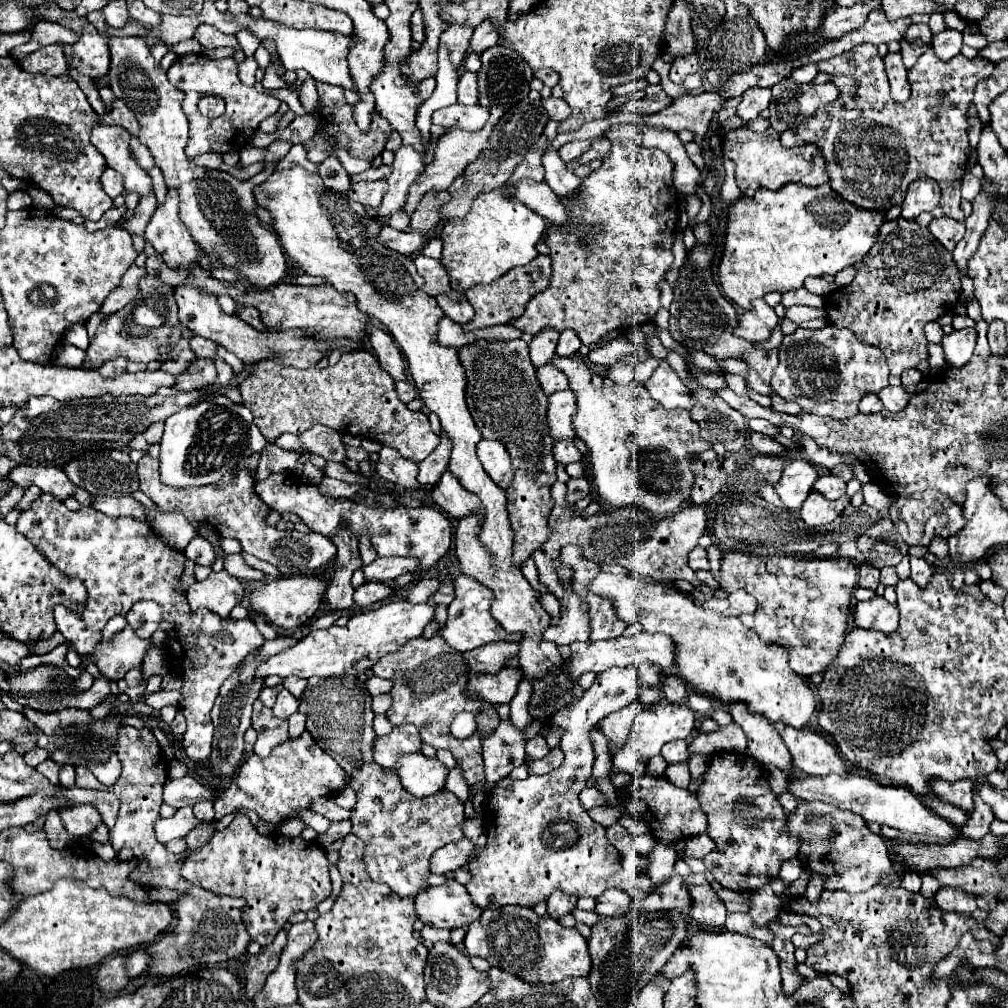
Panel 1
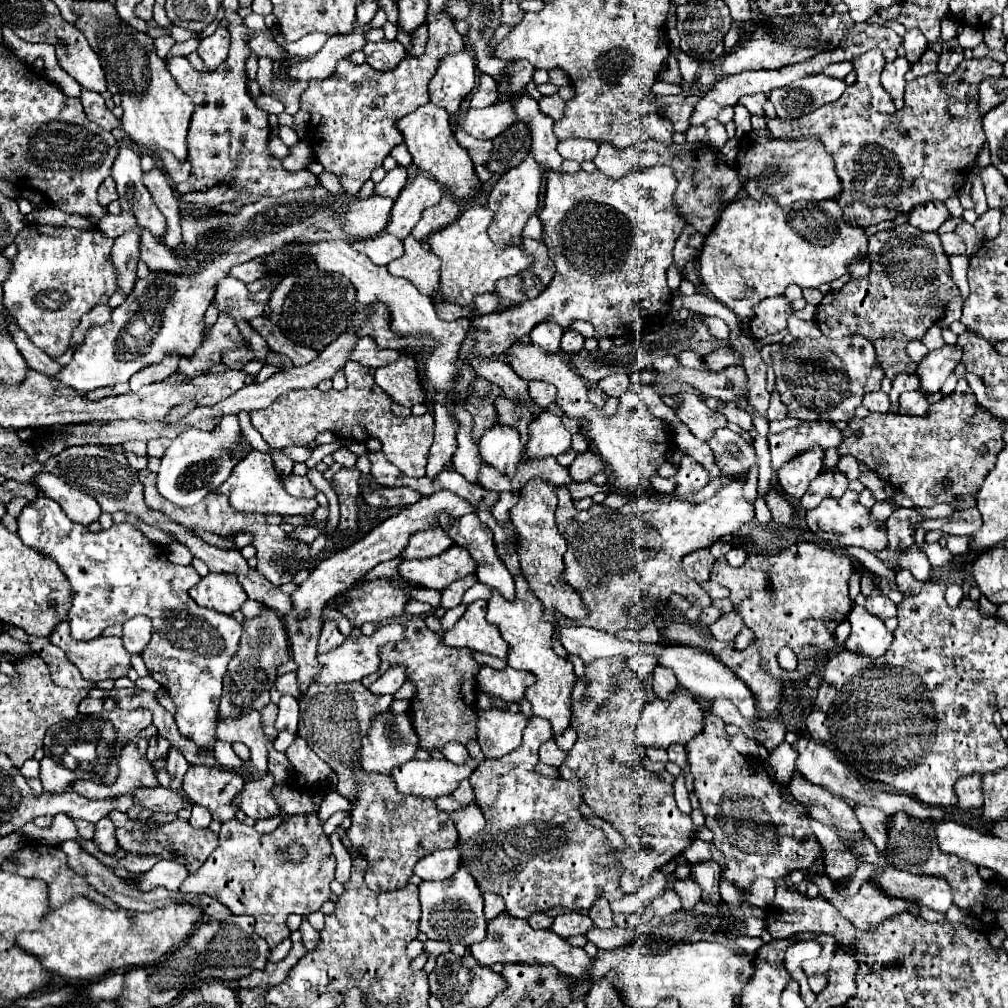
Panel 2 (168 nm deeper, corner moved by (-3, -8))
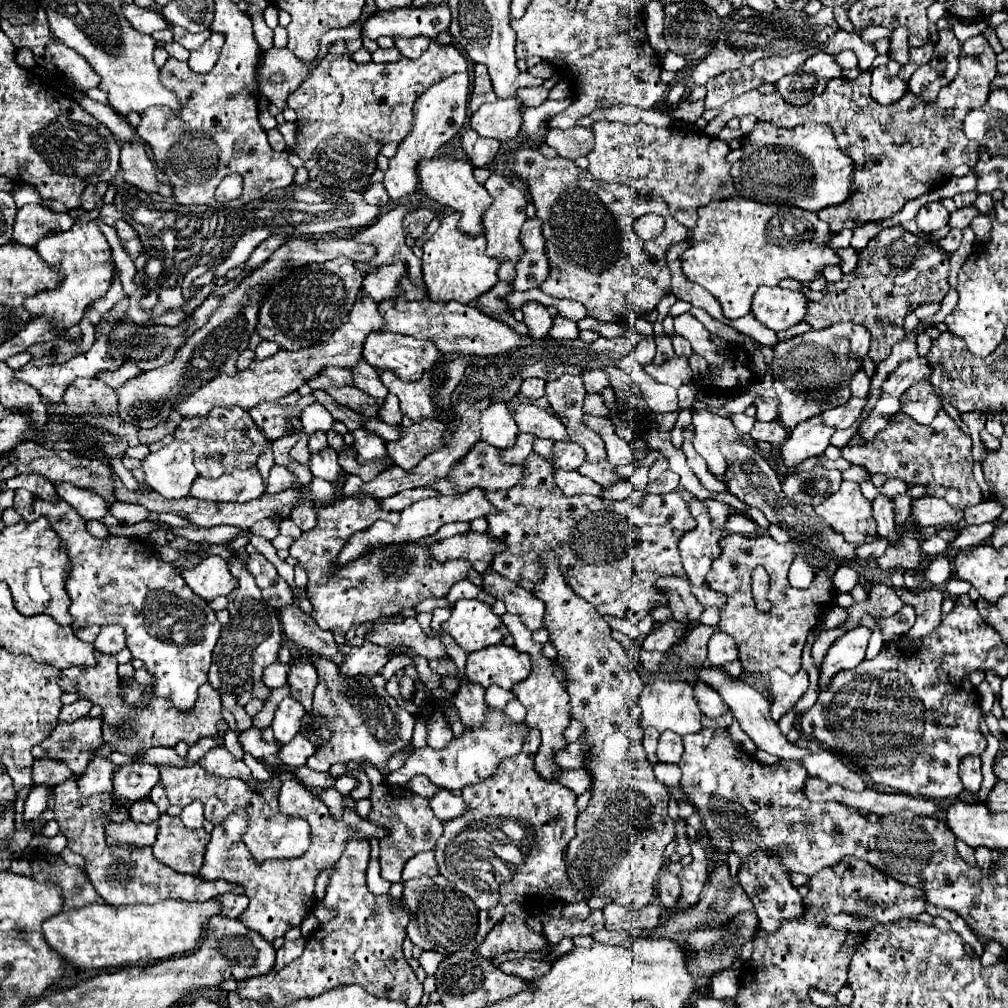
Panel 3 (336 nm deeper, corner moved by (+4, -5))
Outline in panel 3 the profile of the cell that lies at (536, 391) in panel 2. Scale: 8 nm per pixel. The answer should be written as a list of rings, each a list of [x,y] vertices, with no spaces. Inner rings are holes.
[[[526,379],[522,383],[522,387],[520,387],[520,393],[524,397],[528,397],[528,399],[534,401],[534,399],[538,399],[538,397],[544,395],[544,385],[546,385],[544,379]]]

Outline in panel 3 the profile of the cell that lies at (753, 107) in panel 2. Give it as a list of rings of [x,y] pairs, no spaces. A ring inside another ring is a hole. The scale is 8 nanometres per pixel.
[[[978,35],[962,45],[959,63],[956,79],[940,91],[936,103],[924,103],[908,89],[898,103],[884,107],[872,99],[870,71],[864,71],[856,81],[844,77],[832,79],[822,95],[816,95],[802,107],[788,105],[778,93],[764,95],[756,89],[746,91],[724,103],[720,113],[704,127],[704,133],[716,137],[732,117],[744,115],[754,115],[758,121],[768,121],[784,129],[792,129],[806,121],[830,125],[840,151],[856,165],[852,179],[856,191],[852,191],[848,203],[826,207],[818,211],[818,217],[830,225],[832,233],[856,229],[870,221],[884,221],[898,213],[906,201],[944,185],[958,165],[976,167],[980,153],[976,151],[976,143],[964,135],[962,123],[968,111],[980,107],[988,99],[988,85],[996,77],[996,53],[988,41]]]

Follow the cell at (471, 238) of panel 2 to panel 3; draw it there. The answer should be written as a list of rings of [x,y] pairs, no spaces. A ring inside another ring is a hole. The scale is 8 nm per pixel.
[[[454,211],[440,221],[438,231],[422,245],[422,275],[428,289],[428,297],[432,301],[458,301],[472,303],[482,293],[492,289],[498,283],[498,267],[500,261],[496,257],[488,257],[482,253],[482,235],[472,237],[458,229],[460,213]]]

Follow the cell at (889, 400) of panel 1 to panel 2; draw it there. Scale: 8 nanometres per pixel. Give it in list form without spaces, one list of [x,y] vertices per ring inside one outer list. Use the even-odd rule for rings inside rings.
[[[905,392],[901,394],[899,398],[899,404],[901,404],[901,410],[903,414],[913,414],[913,416],[927,416],[929,414],[929,400],[919,394],[919,392]]]

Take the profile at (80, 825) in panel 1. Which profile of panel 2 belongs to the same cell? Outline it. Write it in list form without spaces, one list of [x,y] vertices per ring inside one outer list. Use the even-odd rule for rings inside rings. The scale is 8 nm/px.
[[[101,818],[97,824],[95,824],[97,832],[95,832],[95,838],[93,842],[107,854],[113,854],[119,850],[119,844],[117,844],[117,836],[115,836],[115,826],[109,818]]]

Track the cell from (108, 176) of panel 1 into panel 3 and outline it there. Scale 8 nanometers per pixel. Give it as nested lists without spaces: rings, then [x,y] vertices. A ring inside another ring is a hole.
[[[100,181],[100,183],[96,183],[96,185],[88,185],[88,187],[84,189],[84,193],[82,193],[82,209],[92,211],[92,209],[100,203],[100,199],[104,197],[108,185],[110,185],[110,183],[104,183],[104,181]]]

